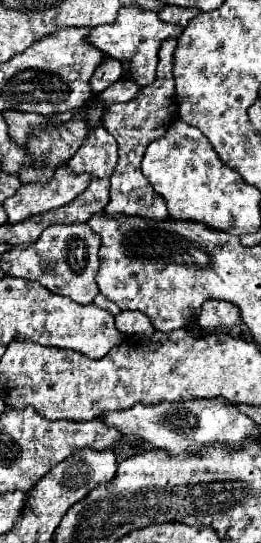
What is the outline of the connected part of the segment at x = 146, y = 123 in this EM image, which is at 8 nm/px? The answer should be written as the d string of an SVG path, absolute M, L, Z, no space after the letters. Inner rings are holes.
M176 39L164 41L160 47L160 63L158 63L158 77L156 85L148 85L140 89L140 95L128 103L114 103L110 105L102 115L102 127L116 139L118 143L118 165L110 177L110 203L106 205L108 215L140 215L148 219L168 219L168 211L164 205L164 199L152 189L152 185L146 181L146 177L140 171L140 161L144 155L144 149L158 137L170 129L174 119L178 119L178 101L176 101L176 89L172 81L172 61L174 61L174 49Z

